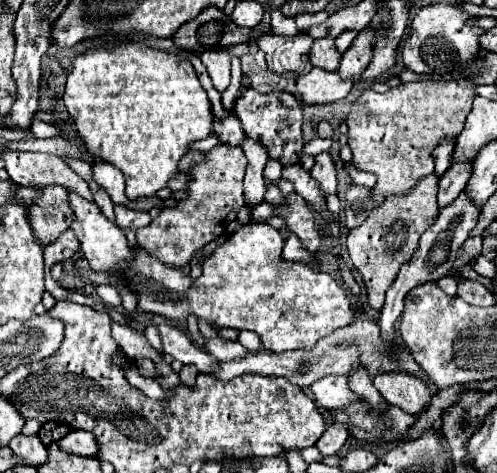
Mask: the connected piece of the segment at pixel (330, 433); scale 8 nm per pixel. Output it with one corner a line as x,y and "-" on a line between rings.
333,424
333,426
325,432
325,436
321,436
321,440
317,440
315,446
319,448
321,454
333,456
333,454
337,454
337,452
341,450
341,446
345,444
347,438
349,438
347,428
345,428
343,424

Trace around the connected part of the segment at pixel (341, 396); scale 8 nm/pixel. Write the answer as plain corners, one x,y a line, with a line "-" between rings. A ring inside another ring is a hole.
325,376
311,386
315,394
315,404
321,410
341,408
357,400
357,394
349,388
347,376

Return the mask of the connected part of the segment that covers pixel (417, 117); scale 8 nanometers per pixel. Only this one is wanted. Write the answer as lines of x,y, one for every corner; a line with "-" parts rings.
467,78
451,82
407,82
385,94
365,90
357,102
351,104
347,116
349,148
359,170
377,174
375,198
379,192
383,192
383,196
407,192
421,176
433,172
431,152
445,136
457,136
465,126
465,116
475,98
473,88
475,84

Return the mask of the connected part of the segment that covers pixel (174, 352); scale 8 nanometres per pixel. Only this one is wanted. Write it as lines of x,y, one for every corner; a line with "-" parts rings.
159,324
159,334
163,340
163,350
167,350
167,354
171,354
173,358
177,358
183,364
195,364
199,368
199,372
207,372
209,368
217,368
219,360
211,358
209,352
197,348
191,338
181,332
175,324

